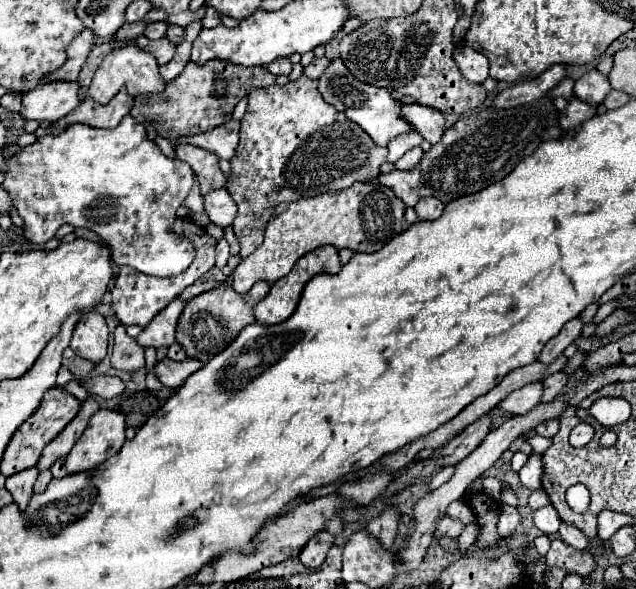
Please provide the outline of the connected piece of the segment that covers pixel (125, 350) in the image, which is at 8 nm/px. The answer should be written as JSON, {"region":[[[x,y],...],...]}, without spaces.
{"region":[[[121,323],[115,329],[115,347],[111,355],[111,365],[121,371],[139,371],[145,367],[143,347],[137,343],[137,339],[127,335],[125,325]]]}

